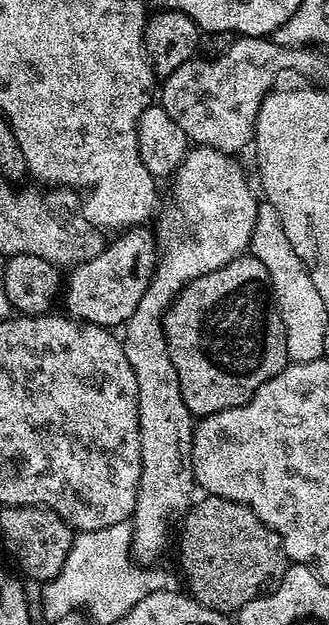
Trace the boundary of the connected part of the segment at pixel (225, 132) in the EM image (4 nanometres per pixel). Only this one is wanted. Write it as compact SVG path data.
M240 36L233 40L236 41L221 56L213 60L190 59L178 66L174 74L163 77L161 84L164 85L158 88L158 104L185 131L193 145L238 154L253 143L258 110L270 91L270 44L259 36Z

